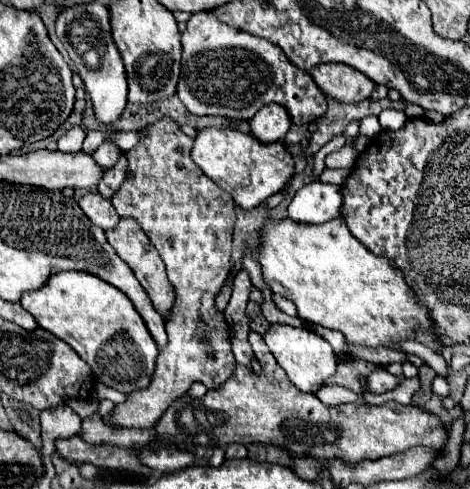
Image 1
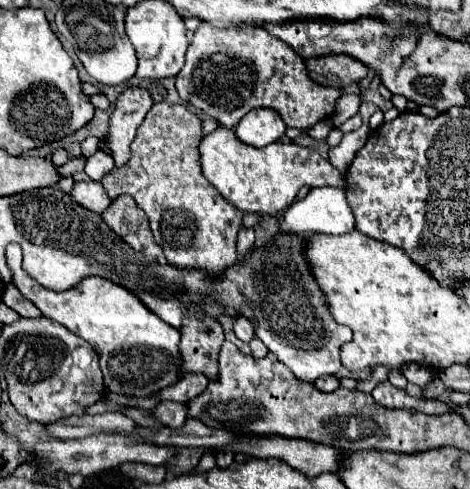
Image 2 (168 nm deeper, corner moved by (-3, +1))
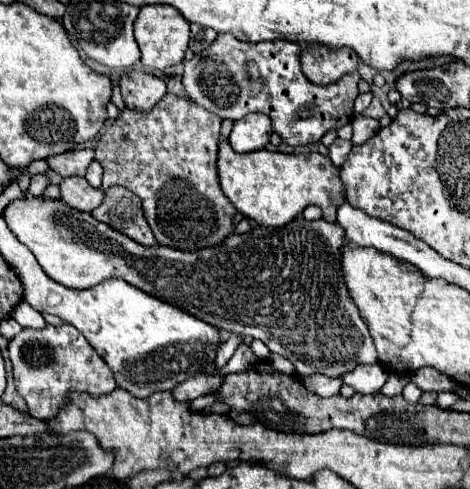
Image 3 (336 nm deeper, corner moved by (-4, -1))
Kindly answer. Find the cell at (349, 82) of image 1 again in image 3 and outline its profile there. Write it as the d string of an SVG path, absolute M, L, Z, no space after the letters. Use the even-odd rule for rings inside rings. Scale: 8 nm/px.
M310 46L302 52L302 72L314 84L338 82L344 74L358 68L358 54L348 48L332 50L328 46Z

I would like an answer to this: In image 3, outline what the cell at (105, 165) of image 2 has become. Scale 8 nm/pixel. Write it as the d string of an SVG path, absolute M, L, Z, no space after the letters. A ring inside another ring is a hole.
M94 160L94 162L88 166L86 180L90 182L90 186L100 188L100 182L102 182L102 166L100 166L100 162L98 162L98 160Z

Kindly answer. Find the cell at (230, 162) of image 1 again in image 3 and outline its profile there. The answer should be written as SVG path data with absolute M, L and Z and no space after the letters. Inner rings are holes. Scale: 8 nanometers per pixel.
M230 142L218 144L218 178L222 192L228 196L228 200L234 204L238 212L242 212L246 218L256 220L260 226L284 226L288 224L296 214L300 214L308 204L316 204L322 208L324 220L332 222L332 214L336 214L336 206L344 202L344 184L340 180L340 168L332 164L328 156L322 156L320 152L310 154L284 154L284 152L270 152L270 150L256 150L240 154L232 150Z

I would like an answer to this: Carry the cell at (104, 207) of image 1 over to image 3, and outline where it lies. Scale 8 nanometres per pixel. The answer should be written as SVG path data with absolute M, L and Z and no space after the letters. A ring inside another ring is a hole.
M64 178L60 192L64 202L82 212L92 212L104 200L104 192L100 188L92 188L86 178Z

